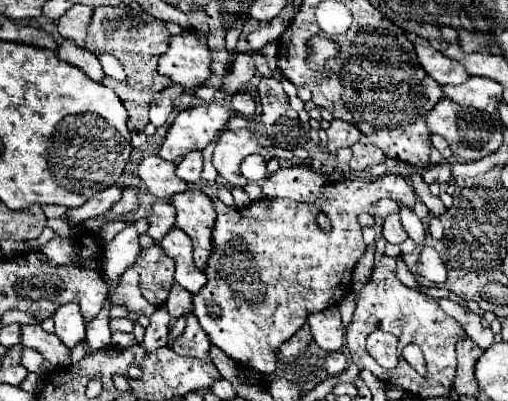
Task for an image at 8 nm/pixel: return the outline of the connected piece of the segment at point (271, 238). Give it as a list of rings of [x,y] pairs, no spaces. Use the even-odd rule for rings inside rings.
[[[381,176],[377,180],[371,180],[371,182],[361,182],[359,178],[347,178],[347,180],[341,180],[341,182],[335,182],[335,184],[329,184],[323,188],[323,200],[319,200],[317,204],[299,204],[299,202],[293,202],[289,198],[275,198],[275,200],[259,200],[259,202],[253,202],[251,206],[243,208],[243,210],[231,210],[227,208],[223,202],[219,200],[213,200],[215,204],[215,210],[217,210],[217,224],[215,224],[215,230],[213,230],[213,254],[209,258],[209,264],[207,264],[207,286],[193,296],[193,308],[195,308],[195,316],[201,324],[201,328],[205,330],[205,334],[209,336],[211,344],[219,346],[229,358],[233,358],[235,362],[255,370],[255,372],[261,372],[261,374],[271,374],[275,372],[277,368],[277,358],[275,358],[275,350],[287,340],[291,338],[299,326],[305,324],[305,320],[309,318],[309,314],[313,312],[319,312],[319,310],[325,310],[325,308],[331,308],[331,306],[337,306],[339,300],[349,294],[351,290],[351,274],[353,274],[353,268],[357,264],[357,260],[363,256],[365,252],[365,244],[363,244],[363,236],[361,236],[361,226],[357,222],[357,216],[361,212],[367,212],[371,210],[371,204],[375,204],[377,200],[381,198],[393,198],[399,206],[407,206],[409,210],[413,210],[415,206],[415,192],[413,188],[407,184],[407,180],[403,176]],[[323,212],[327,214],[327,218],[331,220],[331,230],[325,232],[319,228],[317,224],[317,214]]]

